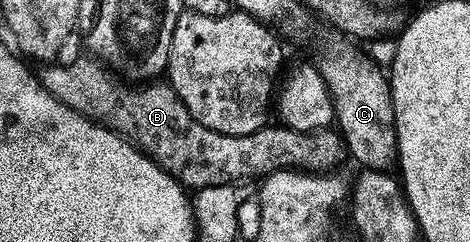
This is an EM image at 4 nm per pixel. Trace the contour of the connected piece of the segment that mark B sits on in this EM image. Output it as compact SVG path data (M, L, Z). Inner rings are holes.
M82 58L73 66L63 66L58 62L44 67L41 79L44 88L53 94L65 106L69 106L74 112L80 114L86 120L92 120L102 128L108 128L124 140L135 145L156 164L161 166L182 184L184 189L200 192L213 186L225 186L226 184L238 185L239 180L251 180L254 176L266 178L274 172L288 170L302 170L312 174L327 174L345 160L345 145L342 135L335 130L321 132L298 132L292 128L282 126L268 126L262 128L257 134L248 136L226 136L220 132L209 130L189 114L185 102L181 102L179 95L171 89L170 83L151 82L146 86L136 86L131 82L124 82L118 75L105 70L104 65L94 58Z

